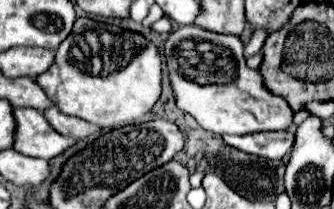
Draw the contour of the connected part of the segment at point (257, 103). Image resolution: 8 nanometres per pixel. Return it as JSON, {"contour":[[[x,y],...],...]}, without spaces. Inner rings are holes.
{"contour":[[[184,25],[166,37],[164,57],[176,105],[190,113],[206,131],[246,135],[292,127],[290,105],[284,97],[272,95],[264,87],[260,71],[246,65],[244,43],[238,35],[218,35],[196,25]]]}

